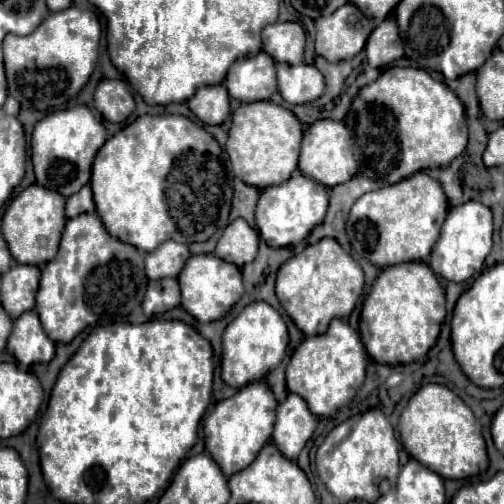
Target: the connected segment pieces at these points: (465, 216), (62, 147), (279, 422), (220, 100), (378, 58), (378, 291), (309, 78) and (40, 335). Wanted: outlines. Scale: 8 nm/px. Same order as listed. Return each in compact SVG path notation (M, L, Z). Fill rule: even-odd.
M467 201L449 211L443 227L445 229L441 229L435 249L431 251L429 267L435 271L435 275L439 273L447 281L455 281L455 283L467 281L469 277L473 277L475 273L479 273L483 269L485 257L489 255L491 245L493 245L493 241L491 241L491 235L493 235L491 209L479 201Z
M85 105L49 113L35 125L31 139L31 161L35 167L37 185L61 193L63 197L77 193L85 183L89 183L91 163L99 147L105 143L105 137L105 127Z
M289 393L287 399L277 405L273 445L293 461L313 435L315 425L315 417L307 409L307 403L299 395Z
M223 85L201 87L193 99L189 99L189 109L205 125L221 125L229 115L229 95Z
M385 19L367 39L365 45L367 61L371 67L387 67L395 59L403 57L401 37L397 31L397 23L393 19Z
M419 261L387 267L375 279L361 311L359 333L371 359L383 365L413 363L429 353L445 319L445 293L433 271Z
M277 63L277 83L281 97L295 105L295 103L311 103L319 99L325 91L325 79L315 65L289 65Z
M27 311L21 319L15 319L9 335L7 351L21 363L49 363L55 355L55 343L45 335L35 311Z

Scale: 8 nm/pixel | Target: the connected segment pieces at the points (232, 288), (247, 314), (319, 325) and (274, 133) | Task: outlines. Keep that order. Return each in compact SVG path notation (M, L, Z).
M215 255L189 257L189 263L185 263L179 275L179 285L181 285L181 307L201 323L209 323L225 317L225 313L243 295L243 279L239 267L233 267L231 263L225 263Z
M263 301L247 305L237 319L233 319L223 333L223 357L221 357L221 377L229 387L241 389L253 381L263 381L269 371L273 371L285 357L289 343L287 327L281 315Z
M321 239L281 265L275 291L285 313L305 335L321 335L327 331L331 319L347 319L351 315L359 295L363 293L363 283L363 269L353 261L353 257L345 253L335 239Z
M273 101L243 103L233 113L233 125L229 129L229 139L227 139L227 155L233 173L243 183L257 189L281 185L297 169L301 137L303 137L303 125L289 109Z

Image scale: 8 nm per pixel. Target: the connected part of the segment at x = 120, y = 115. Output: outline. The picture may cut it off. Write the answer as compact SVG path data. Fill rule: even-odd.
M103 79L95 89L95 109L105 121L125 121L135 111L135 101L127 83L121 79Z

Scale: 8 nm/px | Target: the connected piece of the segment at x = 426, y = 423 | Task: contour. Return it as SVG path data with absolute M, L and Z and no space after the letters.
M425 385L409 399L399 417L399 435L407 453L443 479L467 479L485 471L489 465L479 421L445 385Z

